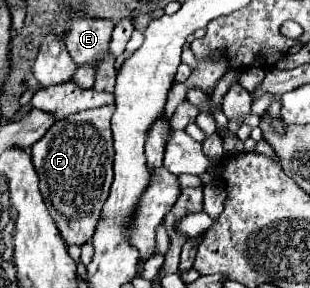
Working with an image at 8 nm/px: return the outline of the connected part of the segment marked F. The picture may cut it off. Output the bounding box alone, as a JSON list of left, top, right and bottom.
[31,106,115,246]

